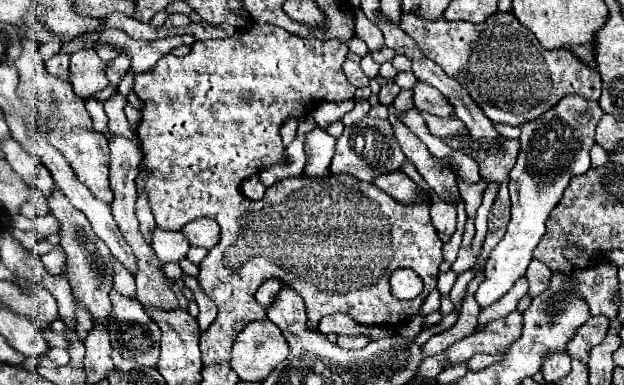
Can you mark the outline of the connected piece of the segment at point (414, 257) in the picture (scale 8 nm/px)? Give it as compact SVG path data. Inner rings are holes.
M250 24L224 40L196 40L188 56L176 58L174 54L166 54L154 70L134 78L134 92L144 102L136 134L144 150L142 168L152 172L144 188L156 226L162 230L180 230L198 218L212 218L220 224L220 242L202 260L198 274L200 288L218 306L216 320L200 334L200 350L206 366L230 360L230 348L238 332L248 322L266 318L266 309L256 302L254 294L258 284L264 284L268 278L280 278L284 286L304 298L308 326L312 328L318 326L320 318L334 312L344 312L360 324L396 328L416 316L424 298L436 288L438 266L444 258L442 240L430 220L432 202L428 196L422 202L402 204L370 182L360 182L350 174L286 178L270 186L262 200L248 200L240 192L242 178L248 178L248 160L268 158L268 164L282 160L284 146L278 130L286 118L302 118L312 110L312 104L322 100L342 102L354 98L356 88L342 72L346 54L348 46L340 40L306 40L272 24ZM232 168L244 168L246 174L232 174ZM398 268L412 268L424 280L424 290L414 300L392 298L390 276Z

